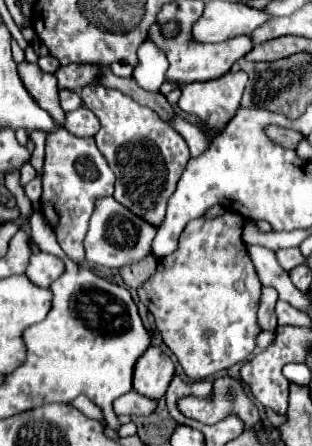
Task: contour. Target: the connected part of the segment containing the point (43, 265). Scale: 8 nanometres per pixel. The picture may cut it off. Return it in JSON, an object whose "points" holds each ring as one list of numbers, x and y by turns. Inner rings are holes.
{"points":[[46,252,34,254,26,270,26,276,40,288,48,288,60,274,64,274,64,260]]}

